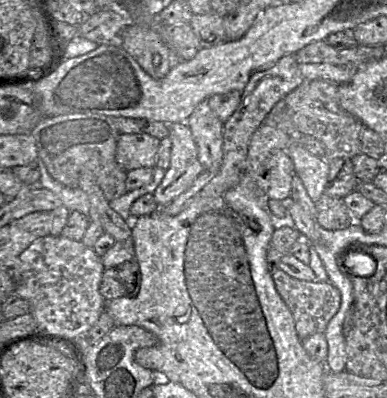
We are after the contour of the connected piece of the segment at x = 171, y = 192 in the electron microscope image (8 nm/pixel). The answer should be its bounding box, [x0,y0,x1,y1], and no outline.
[152,122,204,207]

